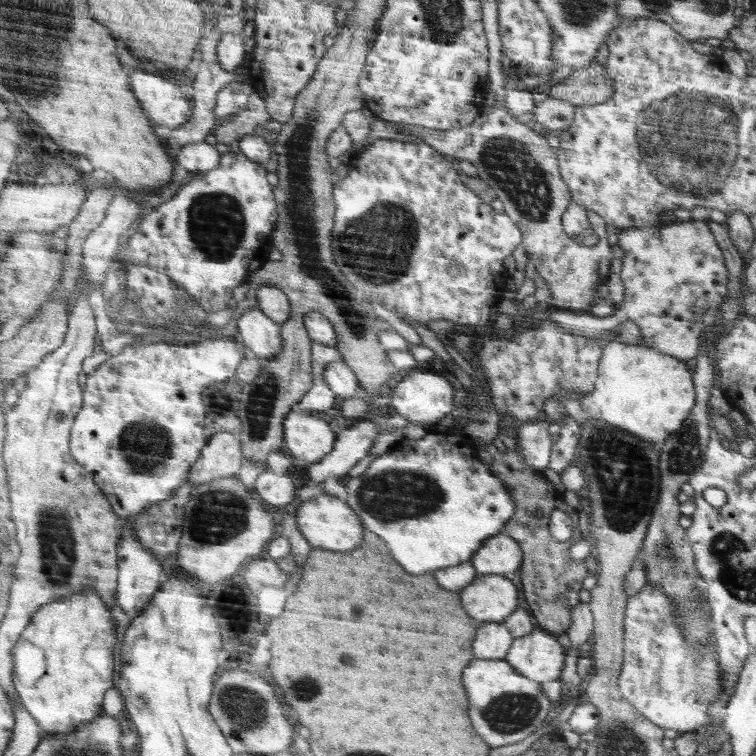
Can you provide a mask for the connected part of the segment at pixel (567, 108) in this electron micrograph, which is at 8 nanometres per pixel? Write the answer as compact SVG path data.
M549 96L542 102L536 103L532 112L534 120L542 124L544 131L565 131L572 124L575 106L566 100Z

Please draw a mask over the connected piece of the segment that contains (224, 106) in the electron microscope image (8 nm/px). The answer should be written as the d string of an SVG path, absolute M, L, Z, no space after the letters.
M232 81L218 91L214 115L216 118L228 118L246 108L249 96L254 94L254 87L248 81Z

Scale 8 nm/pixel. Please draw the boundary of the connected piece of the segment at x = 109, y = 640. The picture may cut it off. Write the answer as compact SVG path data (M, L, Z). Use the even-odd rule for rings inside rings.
M94 588L90 592L80 592L66 600L46 604L42 612L34 615L32 624L18 641L15 648L16 668L14 678L17 682L21 700L38 719L45 734L70 733L78 727L94 722L104 711L104 698L110 688L117 686L116 650L118 650L118 620L110 606L102 600Z

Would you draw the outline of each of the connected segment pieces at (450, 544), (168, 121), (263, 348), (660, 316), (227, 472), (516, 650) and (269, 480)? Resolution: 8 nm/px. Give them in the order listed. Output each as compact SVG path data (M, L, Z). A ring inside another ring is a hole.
M432 430L424 437L418 440L404 440L399 445L394 446L388 453L380 455L371 464L367 470L360 476L351 477L345 485L348 492L346 503L354 509L358 516L362 516L362 520L366 520L365 529L374 532L378 536L382 536L382 540L386 540L386 544L390 544L390 550L394 552L394 558L406 568L406 572L410 574L424 574L424 572L432 572L438 570L442 566L456 566L461 562L466 562L473 558L477 551L484 546L486 539L492 539L493 536L503 533L506 524L513 518L513 514L517 511L517 503L513 499L512 490L498 479L498 473L494 472L493 465L486 464L486 460L482 460L482 452L479 452L478 440L472 439L470 435L464 434L463 430L448 431L442 434L432 434Z
M144 70L134 72L132 80L138 98L142 100L142 106L156 120L155 124L177 129L193 118L194 112L190 104L182 98L177 84L168 82L164 76Z
M261 309L244 312L237 321L237 329L242 342L257 357L268 360L284 350L281 324L270 319Z
M692 219L684 222L667 223L660 228L629 228L623 229L618 236L618 246L624 250L622 270L620 278L624 285L624 299L616 304L616 310L607 317L593 316L589 311L575 312L551 308L548 310L550 320L557 322L567 333L574 336L595 338L599 332L618 331L620 323L626 319L632 319L640 327L643 334L643 344L650 348L658 349L663 353L670 353L680 360L693 361L697 356L701 344L701 333L712 325L714 312L718 310L716 304L720 304L722 296L726 294L726 280L728 272L722 272L722 252L708 228L708 222Z
M218 430L210 437L209 444L206 444L202 452L202 459L198 459L193 464L194 470L190 472L190 480L186 480L186 482L192 483L192 488L194 488L198 484L210 483L212 479L236 475L241 466L243 453L244 449L241 445L241 439L237 434Z
M536 627L530 634L517 638L504 659L530 680L548 682L560 678L560 670L564 669L564 646L555 634Z
M266 466L257 476L254 489L266 504L284 506L294 500L296 488L292 476L285 471L283 474L276 474L274 470Z

